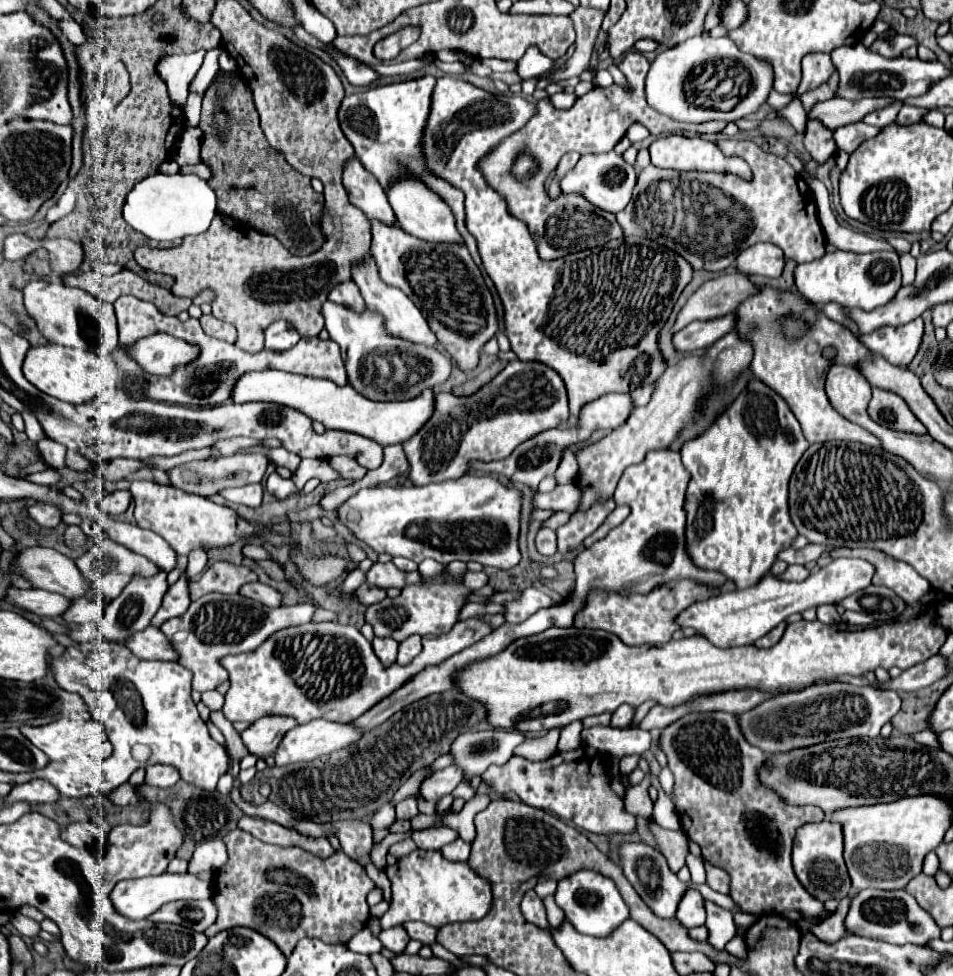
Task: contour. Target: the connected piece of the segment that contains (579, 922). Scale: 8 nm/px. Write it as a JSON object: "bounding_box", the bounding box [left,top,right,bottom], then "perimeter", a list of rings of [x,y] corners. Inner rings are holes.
{"bounding_box":[555,869,629,937],"perimeter":[[[581,869],[569,877],[563,877],[555,891],[555,903],[565,911],[565,917],[571,921],[571,925],[585,935],[605,937],[625,919],[629,919],[629,907],[621,899],[613,879],[591,869]]]}

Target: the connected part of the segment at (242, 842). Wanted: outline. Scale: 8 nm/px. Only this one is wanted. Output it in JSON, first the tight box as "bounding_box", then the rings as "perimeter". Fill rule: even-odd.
{"bounding_box":[207,829,375,957],"perimeter":[[[241,829],[227,833],[225,845],[229,851],[229,861],[217,871],[217,893],[213,895],[213,901],[219,909],[219,917],[207,929],[209,937],[231,927],[253,927],[273,939],[289,957],[297,941],[303,937],[315,937],[325,943],[347,943],[359,929],[367,925],[367,895],[371,889],[375,889],[375,883],[367,877],[365,869],[357,861],[349,859],[343,851],[321,859],[299,847],[279,847],[257,841],[253,835]]]}

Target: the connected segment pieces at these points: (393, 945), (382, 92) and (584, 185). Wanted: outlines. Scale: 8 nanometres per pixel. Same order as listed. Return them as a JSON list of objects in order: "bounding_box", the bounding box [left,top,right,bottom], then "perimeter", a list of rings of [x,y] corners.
[{"bounding_box":[377,925,409,953],"perimeter":[[[397,925],[393,929],[387,929],[387,931],[381,931],[377,937],[393,953],[403,953],[407,943],[409,943],[409,935],[401,929],[401,925]]]},{"bounding_box":[339,75,481,265],"perimeter":[[[425,75],[421,79],[411,79],[403,83],[391,83],[375,89],[367,89],[359,95],[349,95],[343,99],[339,107],[339,125],[349,139],[349,143],[355,149],[357,159],[363,163],[363,167],[377,177],[381,185],[389,185],[393,181],[393,173],[401,173],[401,169],[409,169],[417,173],[429,187],[433,187],[449,207],[453,209],[453,215],[457,219],[457,231],[461,233],[473,261],[481,265],[477,245],[473,235],[465,227],[465,211],[463,211],[463,193],[459,189],[449,187],[447,183],[435,179],[433,175],[425,173],[423,157],[421,157],[421,129],[425,129],[425,117],[429,115],[429,99],[433,93],[435,77]]]},{"bounding_box":[559,151,637,213],"perimeter":[[[609,151],[603,155],[583,155],[579,163],[571,171],[567,171],[565,177],[559,181],[559,189],[563,193],[579,193],[595,207],[605,209],[609,213],[619,213],[629,203],[635,183],[637,183],[635,169],[627,165],[621,155]]]}]

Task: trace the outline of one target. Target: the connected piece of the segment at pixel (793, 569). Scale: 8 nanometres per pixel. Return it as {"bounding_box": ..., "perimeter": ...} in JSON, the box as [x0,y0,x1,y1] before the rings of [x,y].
{"bounding_box":[779,565,809,581],"perimeter":[[[789,565],[787,571],[779,575],[779,579],[783,579],[783,581],[803,581],[807,577],[809,577],[809,571],[801,565]]]}

